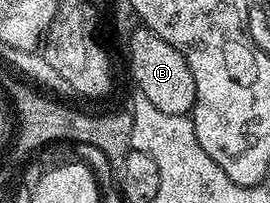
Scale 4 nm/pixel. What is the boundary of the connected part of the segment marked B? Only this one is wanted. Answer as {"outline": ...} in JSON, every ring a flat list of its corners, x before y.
{"outline":[[142,26,126,44,131,51,131,76,142,96,149,98,149,102,153,102,153,106,157,106,157,110,162,110,164,114,188,115,195,104,195,83,183,55,173,50,165,38]]}

